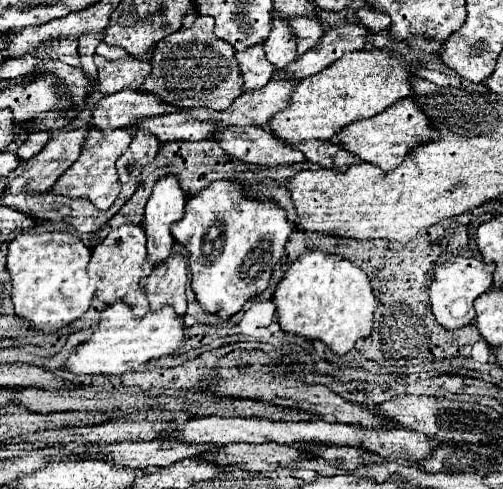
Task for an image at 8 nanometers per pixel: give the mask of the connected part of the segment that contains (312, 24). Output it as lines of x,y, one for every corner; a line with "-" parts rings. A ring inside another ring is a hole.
296,17
296,19
290,19
288,25
292,25
292,33
296,33
298,57
302,57
308,49
312,49
320,41
320,37
324,35
324,25
316,19

